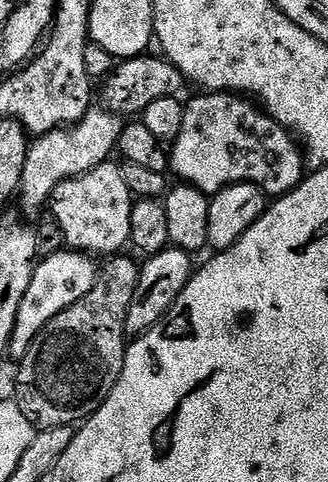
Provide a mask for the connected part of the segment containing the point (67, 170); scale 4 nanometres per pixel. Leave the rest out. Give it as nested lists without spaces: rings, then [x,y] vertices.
[[[91,107],[74,125],[35,136],[29,142],[30,150],[24,159],[24,175],[16,194],[17,204],[22,204],[21,216],[26,219],[37,218],[56,187],[60,187],[60,183],[64,183],[67,177],[79,177],[107,164],[113,158],[110,156],[115,156],[123,124],[123,118],[117,113]]]

